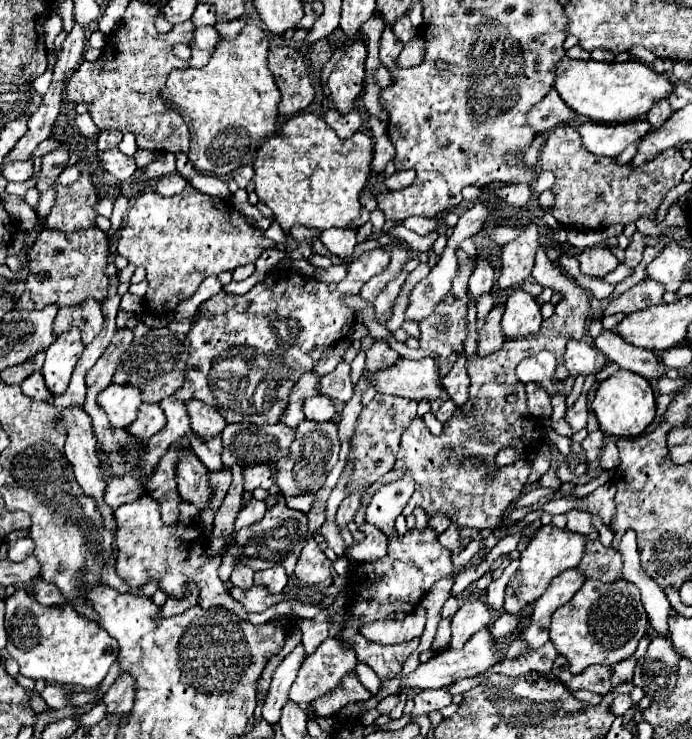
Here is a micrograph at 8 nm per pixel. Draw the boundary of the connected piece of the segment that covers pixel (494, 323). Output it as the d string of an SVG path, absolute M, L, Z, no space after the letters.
M498 303L486 315L484 327L478 331L478 353L480 353L480 357L486 357L486 355L498 351L502 347L502 343L504 343L504 333L500 333L502 313L504 313L504 305Z

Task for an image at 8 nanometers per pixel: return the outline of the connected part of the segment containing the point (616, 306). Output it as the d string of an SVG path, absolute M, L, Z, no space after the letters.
M642 279L638 285L634 285L626 293L622 293L618 299L614 299L608 305L608 309L604 311L604 315L612 315L612 313L630 315L634 311L642 311L642 309L652 307L652 305L662 305L664 291L666 291L664 285L660 285L658 281Z

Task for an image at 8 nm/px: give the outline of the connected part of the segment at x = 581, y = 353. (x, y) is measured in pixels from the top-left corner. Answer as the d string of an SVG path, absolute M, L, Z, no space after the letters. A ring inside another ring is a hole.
M572 339L572 341L568 341L564 361L566 361L568 371L574 377L578 377L578 375L588 377L590 373L598 373L604 367L606 357L594 345L590 345L586 339L582 339L582 341Z

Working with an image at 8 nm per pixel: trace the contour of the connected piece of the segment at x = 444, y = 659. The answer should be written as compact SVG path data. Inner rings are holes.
M484 627L464 645L464 649L460 649L460 651L446 649L444 653L434 655L428 663L420 663L420 667L412 675L402 679L402 685L408 685L410 689L442 689L442 687L452 685L458 679L474 677L474 675L486 671L490 665L504 661L504 657L506 657L506 647L498 649L494 643L494 637L490 633L490 627Z

